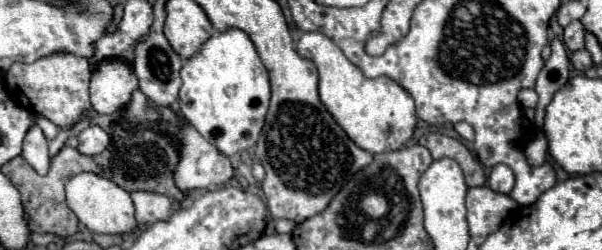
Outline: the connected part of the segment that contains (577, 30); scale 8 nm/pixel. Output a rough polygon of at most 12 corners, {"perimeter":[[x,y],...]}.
{"perimeter":[[580,21],[564,27],[568,51],[584,47],[584,27]]}

